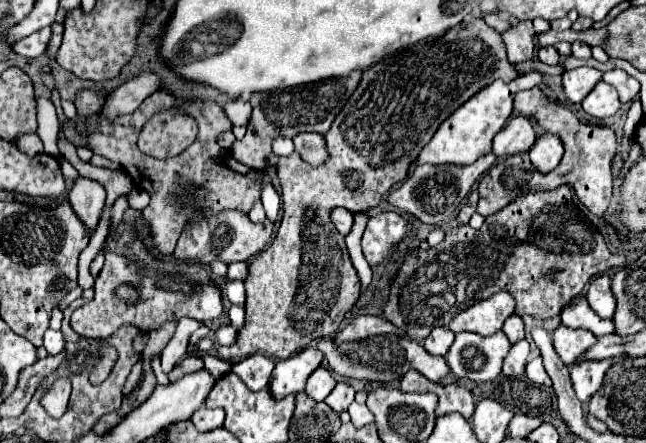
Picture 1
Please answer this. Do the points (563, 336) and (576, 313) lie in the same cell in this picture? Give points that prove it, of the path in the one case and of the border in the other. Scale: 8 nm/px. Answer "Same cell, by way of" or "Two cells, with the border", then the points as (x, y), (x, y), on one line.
Two cells, with the border (561, 324), (571, 327), (572, 329), (587, 329), (588, 331), (591, 331), (594, 335), (596, 335), (597, 338)

